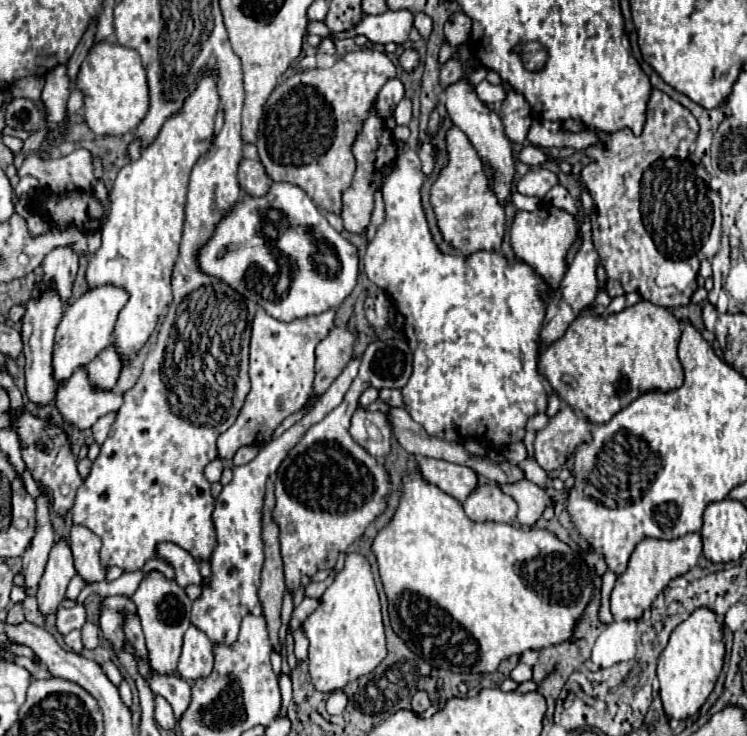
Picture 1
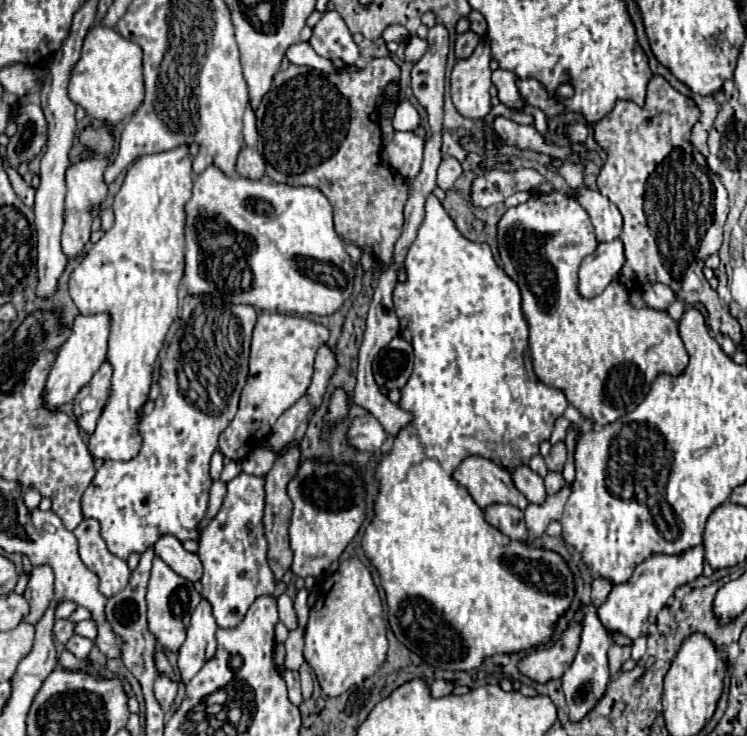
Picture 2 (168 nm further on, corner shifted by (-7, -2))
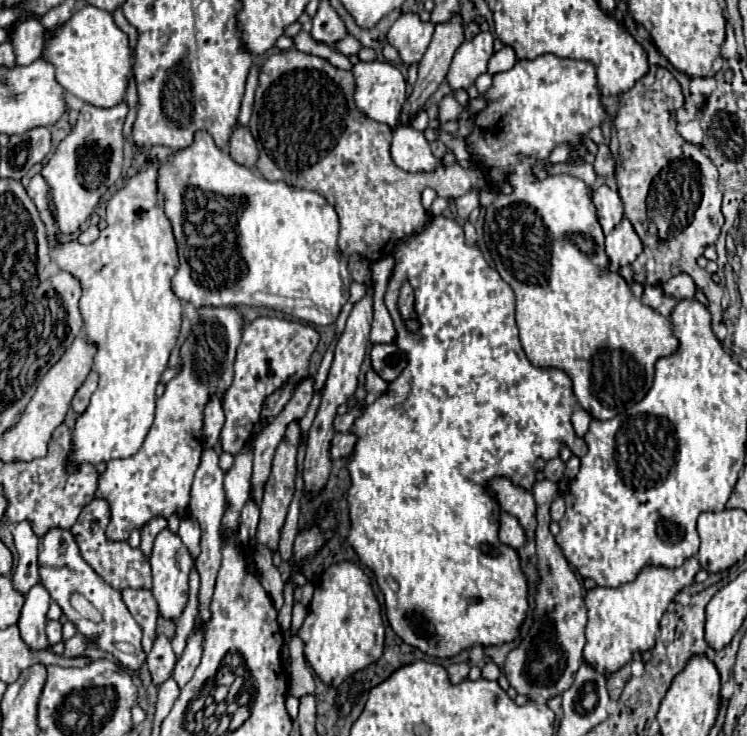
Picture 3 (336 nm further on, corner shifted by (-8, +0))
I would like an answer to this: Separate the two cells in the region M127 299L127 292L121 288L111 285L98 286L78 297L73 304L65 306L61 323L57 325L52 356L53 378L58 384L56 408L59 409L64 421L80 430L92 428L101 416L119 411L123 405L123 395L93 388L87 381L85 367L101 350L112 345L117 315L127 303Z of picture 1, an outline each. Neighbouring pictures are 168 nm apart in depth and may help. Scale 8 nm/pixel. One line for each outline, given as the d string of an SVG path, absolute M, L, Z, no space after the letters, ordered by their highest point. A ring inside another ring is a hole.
M105 285L88 290L83 296L65 306L61 323L57 325L53 345L53 378L58 387L65 385L77 369L87 367L101 350L112 345L112 335L117 315L127 303L128 294L121 288Z
M79 368L65 385L56 389L56 408L67 423L80 430L93 427L101 416L119 411L123 395L93 388L87 381L87 371Z

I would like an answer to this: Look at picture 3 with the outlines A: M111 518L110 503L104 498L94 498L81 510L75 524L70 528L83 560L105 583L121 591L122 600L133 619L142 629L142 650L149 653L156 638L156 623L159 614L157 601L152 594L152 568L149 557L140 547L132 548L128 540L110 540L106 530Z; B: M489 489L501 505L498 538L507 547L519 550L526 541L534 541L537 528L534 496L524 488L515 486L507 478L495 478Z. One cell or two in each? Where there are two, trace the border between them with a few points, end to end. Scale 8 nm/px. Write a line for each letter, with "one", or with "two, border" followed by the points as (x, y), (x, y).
A: two, border (121, 591), (126, 587), (143, 588), (151, 591)
B: two, border (502, 511), (507, 511), (516, 519), (524, 532), (526, 540)

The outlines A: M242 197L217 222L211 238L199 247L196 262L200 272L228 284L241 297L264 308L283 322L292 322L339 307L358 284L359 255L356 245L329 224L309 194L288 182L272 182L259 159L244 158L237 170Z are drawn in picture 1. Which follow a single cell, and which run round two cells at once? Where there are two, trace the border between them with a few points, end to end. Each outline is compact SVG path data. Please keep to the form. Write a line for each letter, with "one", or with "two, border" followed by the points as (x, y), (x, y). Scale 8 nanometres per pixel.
A: two, border (272, 182), (262, 195), (253, 196), (246, 192), (243, 194)

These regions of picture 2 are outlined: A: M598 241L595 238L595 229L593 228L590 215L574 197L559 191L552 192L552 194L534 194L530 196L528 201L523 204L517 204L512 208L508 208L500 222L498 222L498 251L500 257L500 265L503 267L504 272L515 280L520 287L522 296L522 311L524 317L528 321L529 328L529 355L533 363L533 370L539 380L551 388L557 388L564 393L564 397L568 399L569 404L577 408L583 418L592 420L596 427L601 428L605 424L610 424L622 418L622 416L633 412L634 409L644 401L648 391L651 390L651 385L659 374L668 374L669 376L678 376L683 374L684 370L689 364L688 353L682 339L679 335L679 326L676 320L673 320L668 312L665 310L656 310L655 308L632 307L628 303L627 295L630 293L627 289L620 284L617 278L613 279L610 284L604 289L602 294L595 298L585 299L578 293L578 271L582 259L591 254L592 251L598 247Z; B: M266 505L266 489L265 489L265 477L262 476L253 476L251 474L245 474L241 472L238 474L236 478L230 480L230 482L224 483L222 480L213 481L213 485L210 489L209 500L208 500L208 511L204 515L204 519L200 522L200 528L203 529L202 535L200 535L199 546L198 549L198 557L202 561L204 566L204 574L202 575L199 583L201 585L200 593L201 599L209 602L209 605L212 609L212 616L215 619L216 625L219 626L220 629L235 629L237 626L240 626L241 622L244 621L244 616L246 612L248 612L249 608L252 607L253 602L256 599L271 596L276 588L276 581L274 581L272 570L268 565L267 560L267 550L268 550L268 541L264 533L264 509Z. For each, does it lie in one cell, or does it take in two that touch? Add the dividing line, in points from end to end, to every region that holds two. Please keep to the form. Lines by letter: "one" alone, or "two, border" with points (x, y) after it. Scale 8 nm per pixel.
A: one
B: two, border (227, 483), (221, 504), (216, 513), (206, 523), (204, 529)

